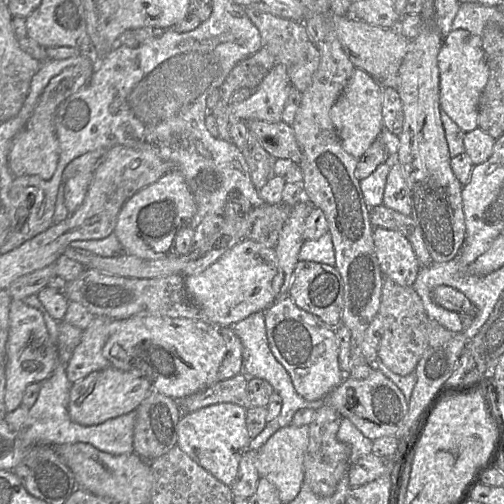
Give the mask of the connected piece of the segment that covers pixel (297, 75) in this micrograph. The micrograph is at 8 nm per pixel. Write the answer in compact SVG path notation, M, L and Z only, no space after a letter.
M244 7L244 10L260 32L262 48L268 49L274 56L276 64L283 64L287 68L292 85L303 93L310 86L312 76L320 63L319 51L312 44L304 23L280 18L251 7Z

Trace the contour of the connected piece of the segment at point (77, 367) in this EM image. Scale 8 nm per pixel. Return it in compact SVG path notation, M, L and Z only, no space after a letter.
M95 317L83 330L81 342L65 365L65 373L71 384L109 366L109 362L103 355L103 347L108 336L108 326L112 320L118 319Z

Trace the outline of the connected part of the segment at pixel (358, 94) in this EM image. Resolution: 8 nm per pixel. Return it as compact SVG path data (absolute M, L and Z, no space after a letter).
M355 68L345 88L330 109L330 118L343 149L359 159L379 137L383 125L383 86L362 69Z

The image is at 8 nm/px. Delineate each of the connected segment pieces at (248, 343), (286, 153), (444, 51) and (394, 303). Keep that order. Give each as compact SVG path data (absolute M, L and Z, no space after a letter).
M264 311L253 313L242 321L234 324L232 327L235 334L240 338L243 346L242 371L240 374L244 374L248 379L260 378L266 380L271 384L273 390L280 395L282 400L280 414L273 421L267 423L263 431L253 438L249 444L248 450L258 451L277 430L291 424L293 415L297 410L301 408L317 410L324 406L325 400L308 401L296 392L290 375L276 360L270 350L266 334Z
M251 120L246 125L261 146L275 159L290 159L299 165L302 153L291 125L282 120L275 123Z
M468 30L450 31L443 40L438 56L440 108L465 133L478 127L480 96L489 79L489 68L482 38Z
M383 275L381 302L377 316L383 323L378 357L392 372L405 376L413 372L428 346L429 318L413 287L400 286Z

